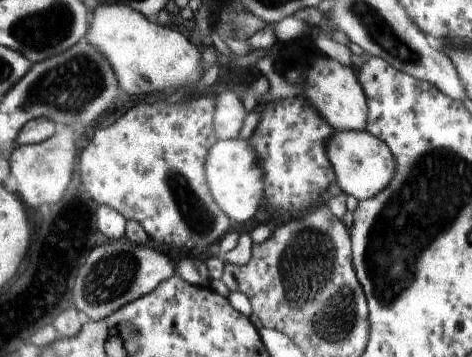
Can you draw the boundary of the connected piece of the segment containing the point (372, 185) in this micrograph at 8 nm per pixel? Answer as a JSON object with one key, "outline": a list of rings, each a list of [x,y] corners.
{"outline":[[[366,130],[336,132],[327,142],[326,149],[337,175],[336,183],[346,196],[355,196],[359,201],[367,200],[377,196],[394,180],[397,159],[393,151],[383,139],[369,134]]]}

